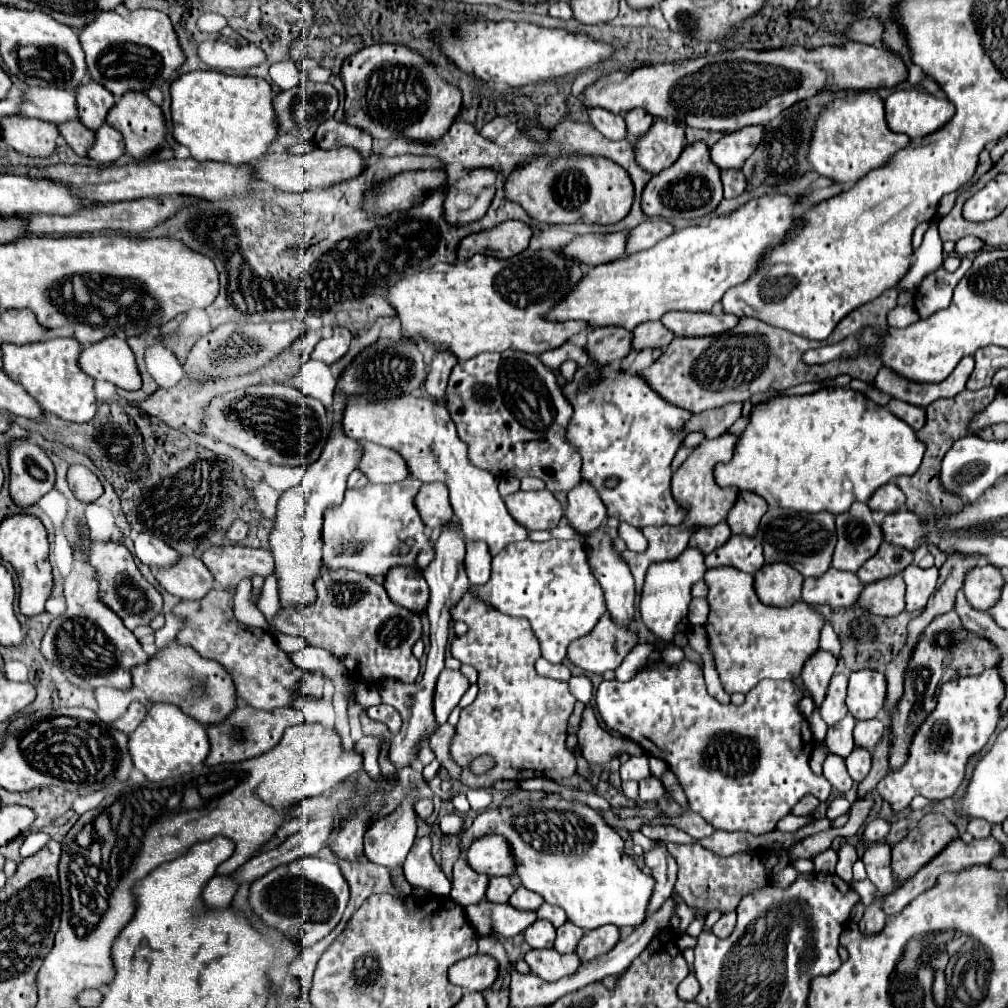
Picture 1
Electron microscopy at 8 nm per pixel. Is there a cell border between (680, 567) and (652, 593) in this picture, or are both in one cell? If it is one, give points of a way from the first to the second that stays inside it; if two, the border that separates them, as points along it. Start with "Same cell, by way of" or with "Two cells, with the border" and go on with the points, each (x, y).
Same cell, by way of (666, 581)

